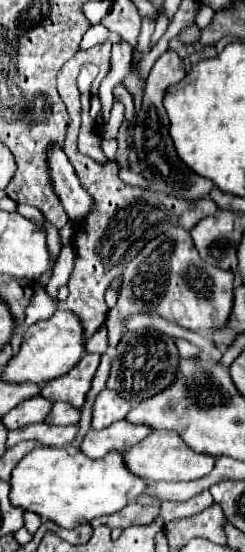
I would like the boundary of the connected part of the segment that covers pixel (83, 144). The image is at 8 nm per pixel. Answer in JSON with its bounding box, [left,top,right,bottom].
[78,101,105,163]

